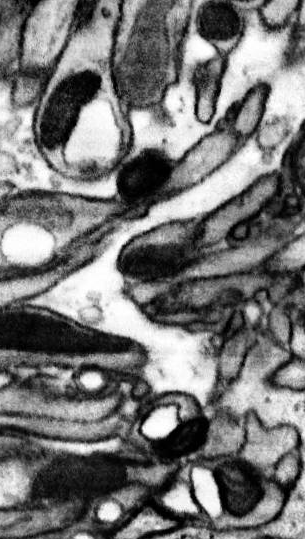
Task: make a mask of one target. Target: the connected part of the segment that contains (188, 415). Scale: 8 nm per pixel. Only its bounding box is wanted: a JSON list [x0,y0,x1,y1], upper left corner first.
[157,395,201,423]

